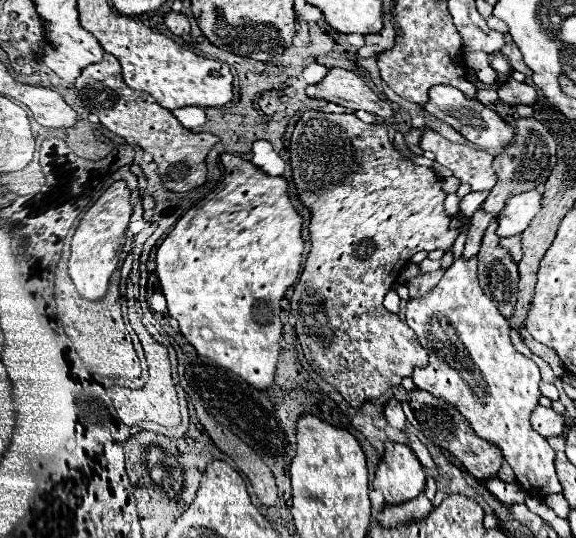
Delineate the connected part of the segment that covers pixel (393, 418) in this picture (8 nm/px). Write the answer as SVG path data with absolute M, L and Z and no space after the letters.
M389 398L387 404L385 404L385 410L383 410L387 422L397 428L397 430L403 430L405 428L405 414L401 410L401 404L395 400L395 398Z

